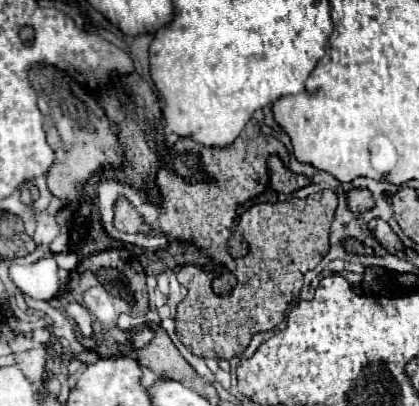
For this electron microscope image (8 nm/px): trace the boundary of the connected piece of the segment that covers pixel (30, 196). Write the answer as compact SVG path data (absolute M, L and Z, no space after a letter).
M25 182L25 184L21 184L19 190L21 190L21 202L27 204L27 206L33 204L33 202L39 198L39 190L37 190L37 186L35 186L33 182Z

